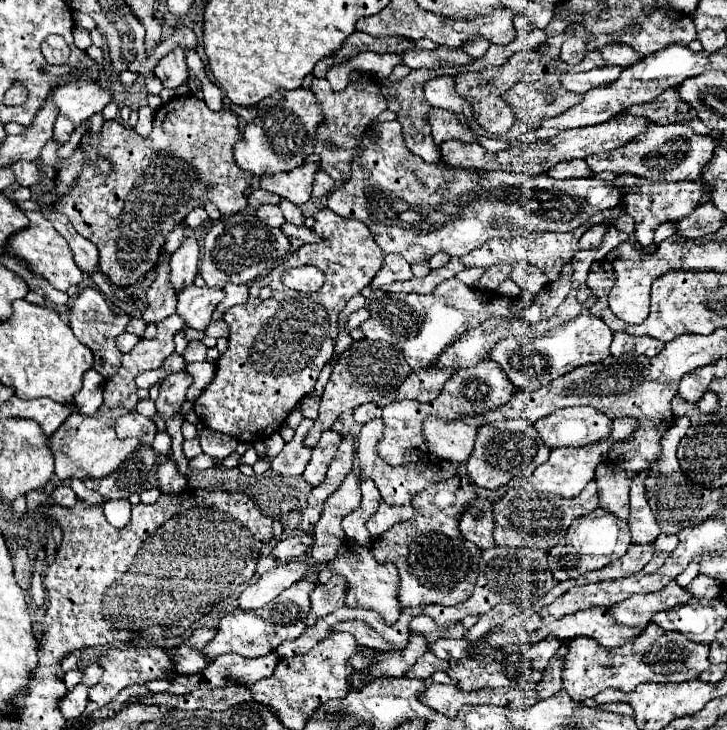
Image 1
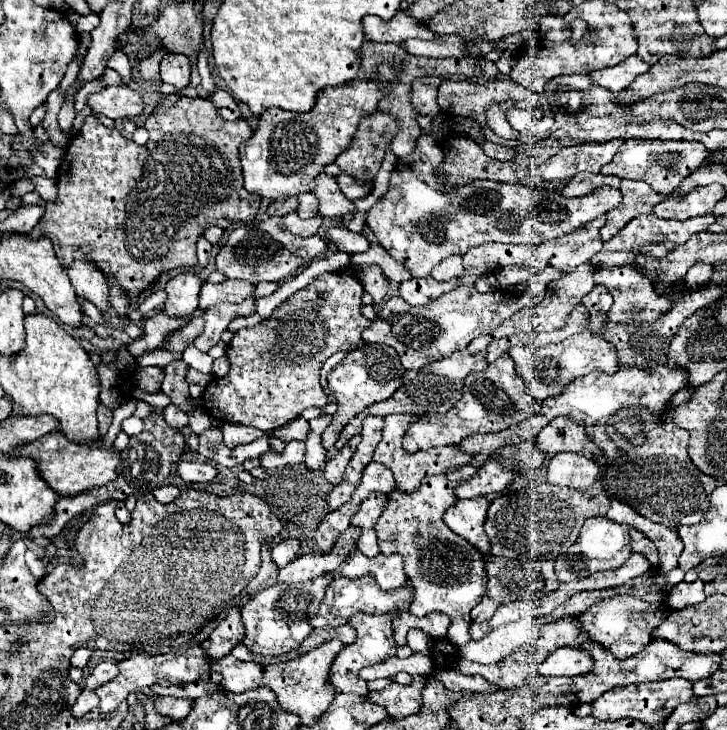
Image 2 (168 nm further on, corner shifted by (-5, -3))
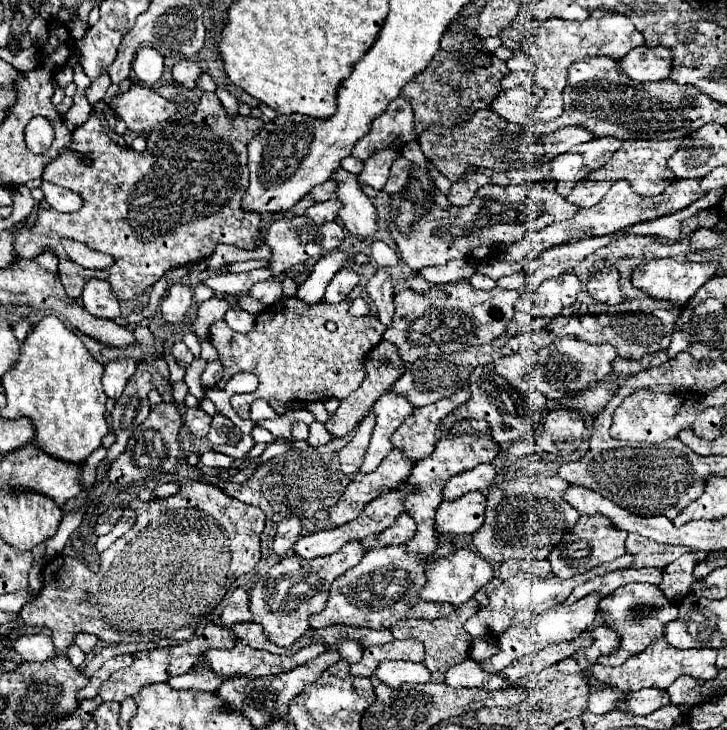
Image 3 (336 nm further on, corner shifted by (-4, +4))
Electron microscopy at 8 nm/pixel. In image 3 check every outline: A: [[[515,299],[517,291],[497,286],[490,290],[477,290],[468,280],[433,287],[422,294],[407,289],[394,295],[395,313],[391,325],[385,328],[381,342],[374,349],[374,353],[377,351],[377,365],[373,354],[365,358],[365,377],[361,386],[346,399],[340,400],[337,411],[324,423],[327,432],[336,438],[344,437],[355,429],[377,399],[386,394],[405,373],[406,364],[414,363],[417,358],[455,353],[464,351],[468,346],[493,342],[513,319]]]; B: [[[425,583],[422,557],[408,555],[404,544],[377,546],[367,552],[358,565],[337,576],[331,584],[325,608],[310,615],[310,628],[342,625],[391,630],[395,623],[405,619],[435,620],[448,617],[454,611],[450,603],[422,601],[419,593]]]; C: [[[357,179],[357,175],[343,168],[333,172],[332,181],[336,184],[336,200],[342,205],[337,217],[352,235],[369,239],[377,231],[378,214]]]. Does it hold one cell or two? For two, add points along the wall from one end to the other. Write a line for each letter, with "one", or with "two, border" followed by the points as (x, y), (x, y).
A: two, border (382, 340), (392, 342), (396, 346), (397, 354), (406, 363)
B: one
C: one

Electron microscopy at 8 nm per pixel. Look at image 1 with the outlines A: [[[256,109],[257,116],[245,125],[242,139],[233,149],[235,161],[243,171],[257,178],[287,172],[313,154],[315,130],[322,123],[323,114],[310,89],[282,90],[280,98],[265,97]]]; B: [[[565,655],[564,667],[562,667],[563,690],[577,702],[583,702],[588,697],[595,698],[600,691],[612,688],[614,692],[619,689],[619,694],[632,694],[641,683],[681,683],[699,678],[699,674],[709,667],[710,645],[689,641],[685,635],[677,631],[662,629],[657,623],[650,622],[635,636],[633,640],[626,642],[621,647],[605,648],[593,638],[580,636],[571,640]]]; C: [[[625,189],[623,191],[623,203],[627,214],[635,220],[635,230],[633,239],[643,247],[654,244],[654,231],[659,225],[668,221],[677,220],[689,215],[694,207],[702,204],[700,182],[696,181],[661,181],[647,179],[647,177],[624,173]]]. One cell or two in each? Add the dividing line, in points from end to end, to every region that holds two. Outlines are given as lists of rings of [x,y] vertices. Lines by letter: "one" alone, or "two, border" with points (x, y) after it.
A: one
B: one
C: one

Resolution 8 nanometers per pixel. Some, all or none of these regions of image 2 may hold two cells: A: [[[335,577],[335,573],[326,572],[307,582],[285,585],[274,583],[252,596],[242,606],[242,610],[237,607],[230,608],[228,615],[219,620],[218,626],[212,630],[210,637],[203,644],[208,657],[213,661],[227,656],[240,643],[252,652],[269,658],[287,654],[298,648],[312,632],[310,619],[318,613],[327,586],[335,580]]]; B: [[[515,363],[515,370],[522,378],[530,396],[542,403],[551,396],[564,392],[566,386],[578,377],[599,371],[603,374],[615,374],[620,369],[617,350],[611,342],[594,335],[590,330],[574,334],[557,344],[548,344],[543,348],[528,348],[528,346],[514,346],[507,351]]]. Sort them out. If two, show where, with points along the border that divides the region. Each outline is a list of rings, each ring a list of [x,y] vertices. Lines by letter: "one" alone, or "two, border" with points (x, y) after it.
A: two, border (241, 610), (240, 617), (245, 633), (241, 642)
B: one

